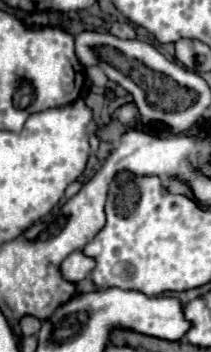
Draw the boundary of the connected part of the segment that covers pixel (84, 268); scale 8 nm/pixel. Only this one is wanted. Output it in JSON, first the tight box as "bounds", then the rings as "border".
{"bounds":[60,250,94,284],"border":[[[76,250],[60,264],[60,274],[64,280],[76,284],[84,280],[92,268],[94,268],[94,262],[90,262],[90,258],[86,258],[80,250]]]}

